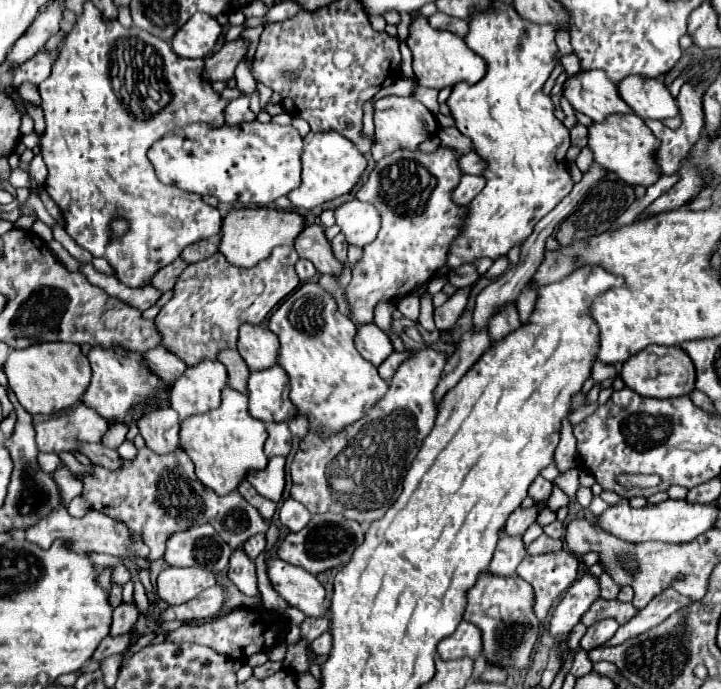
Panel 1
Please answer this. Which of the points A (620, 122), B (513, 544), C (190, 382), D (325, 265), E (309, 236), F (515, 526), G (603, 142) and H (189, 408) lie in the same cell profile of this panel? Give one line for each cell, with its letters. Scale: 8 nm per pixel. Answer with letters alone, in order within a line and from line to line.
A G
B
C H
D E
F

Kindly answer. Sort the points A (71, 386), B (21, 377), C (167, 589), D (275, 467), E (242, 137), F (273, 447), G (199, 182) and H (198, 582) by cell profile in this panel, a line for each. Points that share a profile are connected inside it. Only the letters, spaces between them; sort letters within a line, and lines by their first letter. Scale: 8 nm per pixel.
A B
C H
D
E G
F

